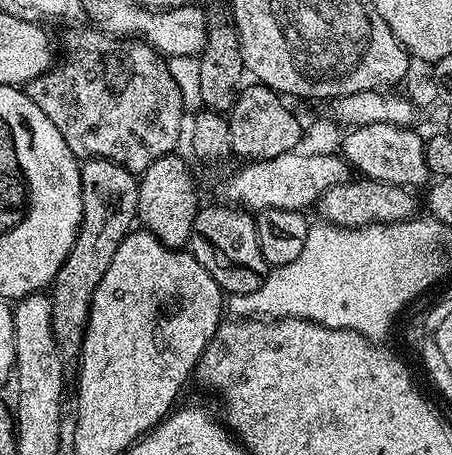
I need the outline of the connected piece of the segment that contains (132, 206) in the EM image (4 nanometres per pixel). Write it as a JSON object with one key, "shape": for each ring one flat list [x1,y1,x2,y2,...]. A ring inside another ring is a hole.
{"shape":[[108,160,82,161,81,174,81,226,73,242,73,250,65,258,61,270,49,288,51,298,51,321,59,355,64,358,78,357,83,350,83,335,87,329,89,310,117,246,133,231,139,211,139,182,136,173,125,166],[132,223,132,224,131,224]]}

